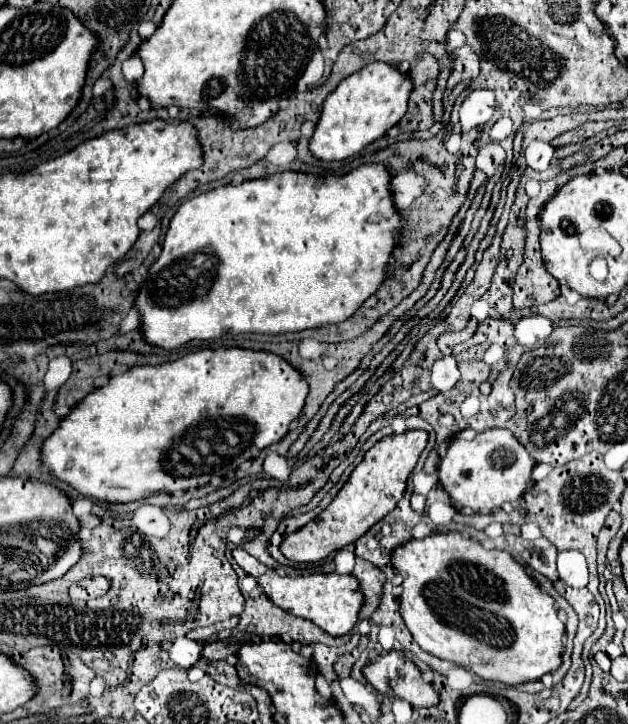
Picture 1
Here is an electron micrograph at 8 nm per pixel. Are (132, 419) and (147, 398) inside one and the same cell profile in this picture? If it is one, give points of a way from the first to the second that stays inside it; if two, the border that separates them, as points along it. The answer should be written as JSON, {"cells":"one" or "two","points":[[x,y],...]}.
{"cells":"one","points":[[139,409]]}

